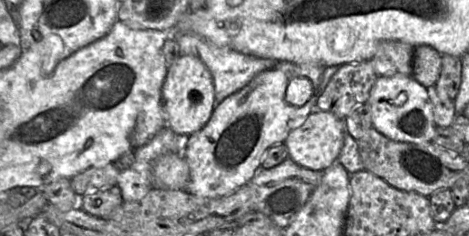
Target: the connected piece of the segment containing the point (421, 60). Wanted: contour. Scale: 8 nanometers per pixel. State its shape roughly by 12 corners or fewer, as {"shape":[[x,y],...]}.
{"shape":[[415,46],[412,77],[426,88],[436,84],[442,54]]}

